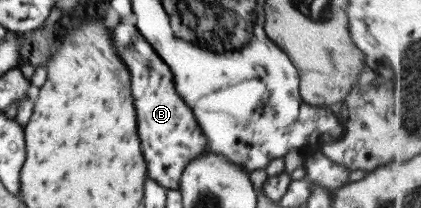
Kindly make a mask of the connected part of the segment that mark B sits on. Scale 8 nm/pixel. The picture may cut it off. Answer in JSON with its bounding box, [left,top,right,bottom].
[110,19,206,189]

